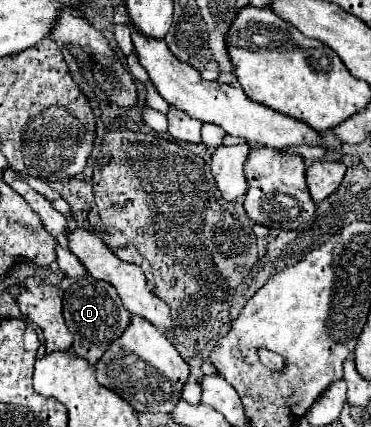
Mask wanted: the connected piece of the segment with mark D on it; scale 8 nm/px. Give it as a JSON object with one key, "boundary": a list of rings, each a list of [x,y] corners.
{"boundary":[[[83,276],[63,292],[63,316],[69,332],[73,334],[73,352],[87,358],[91,364],[101,360],[105,350],[121,338],[131,320],[131,313],[123,306],[115,288],[105,289],[105,283],[91,276]]]}

